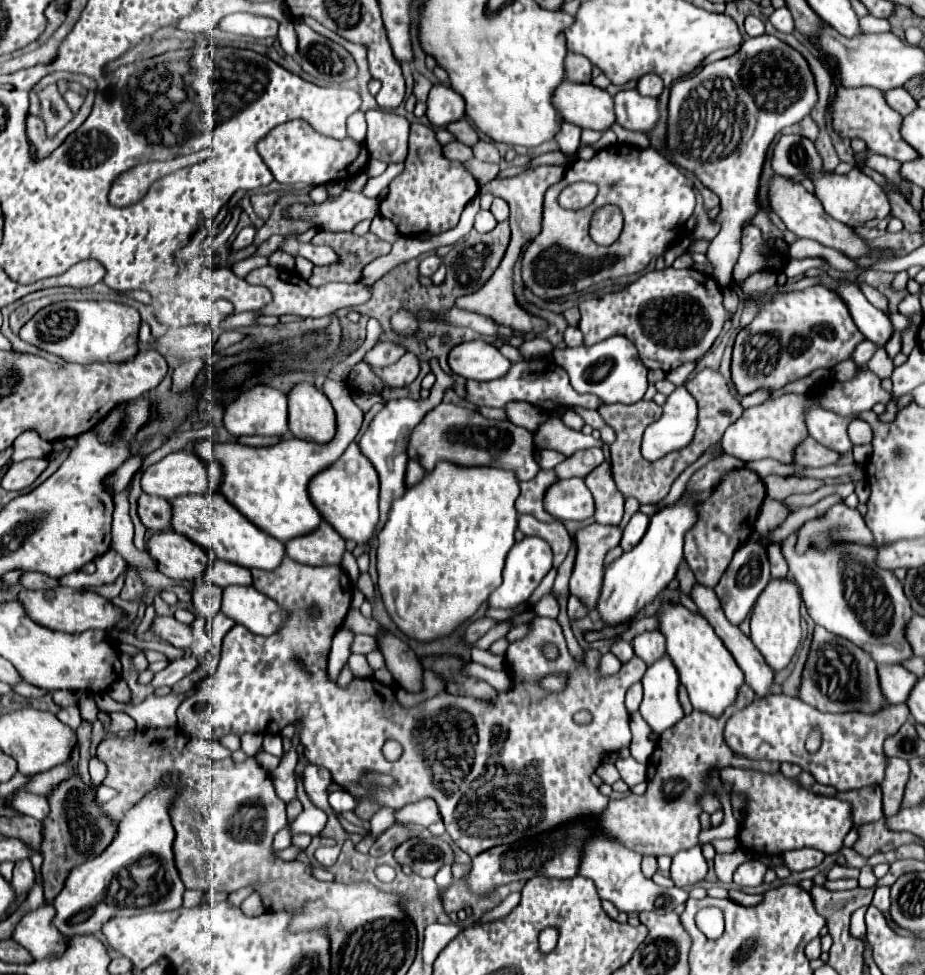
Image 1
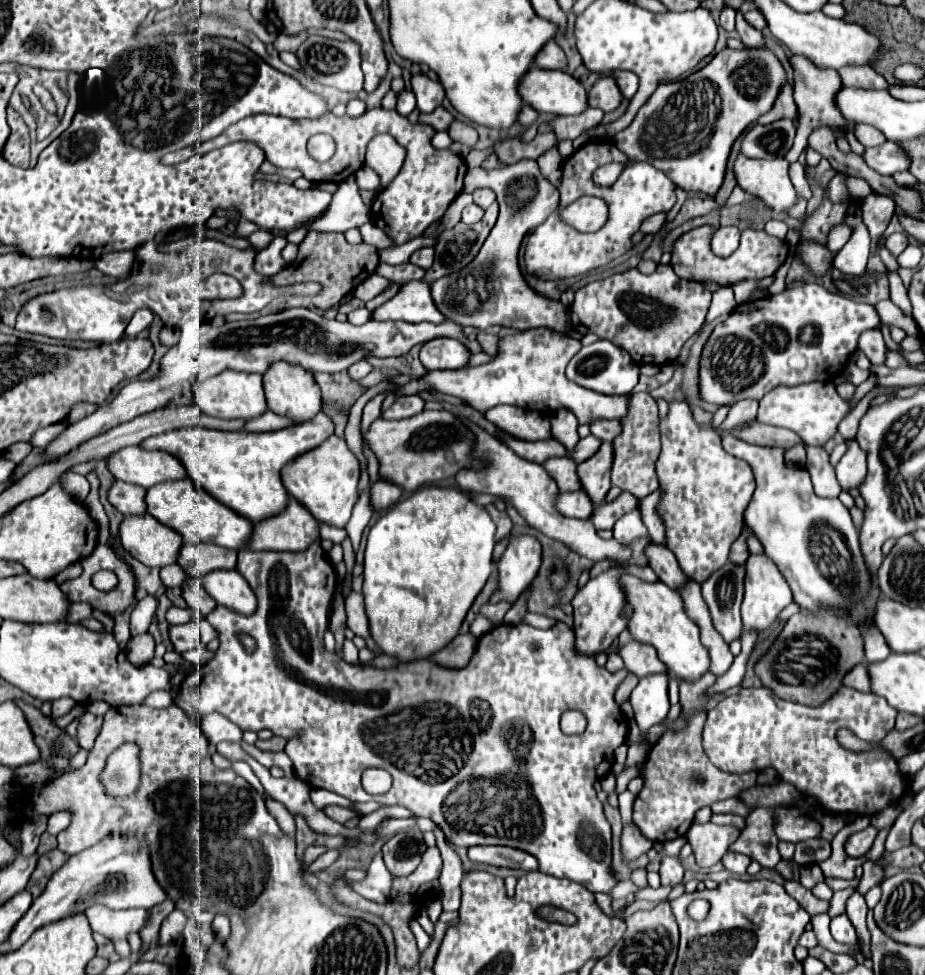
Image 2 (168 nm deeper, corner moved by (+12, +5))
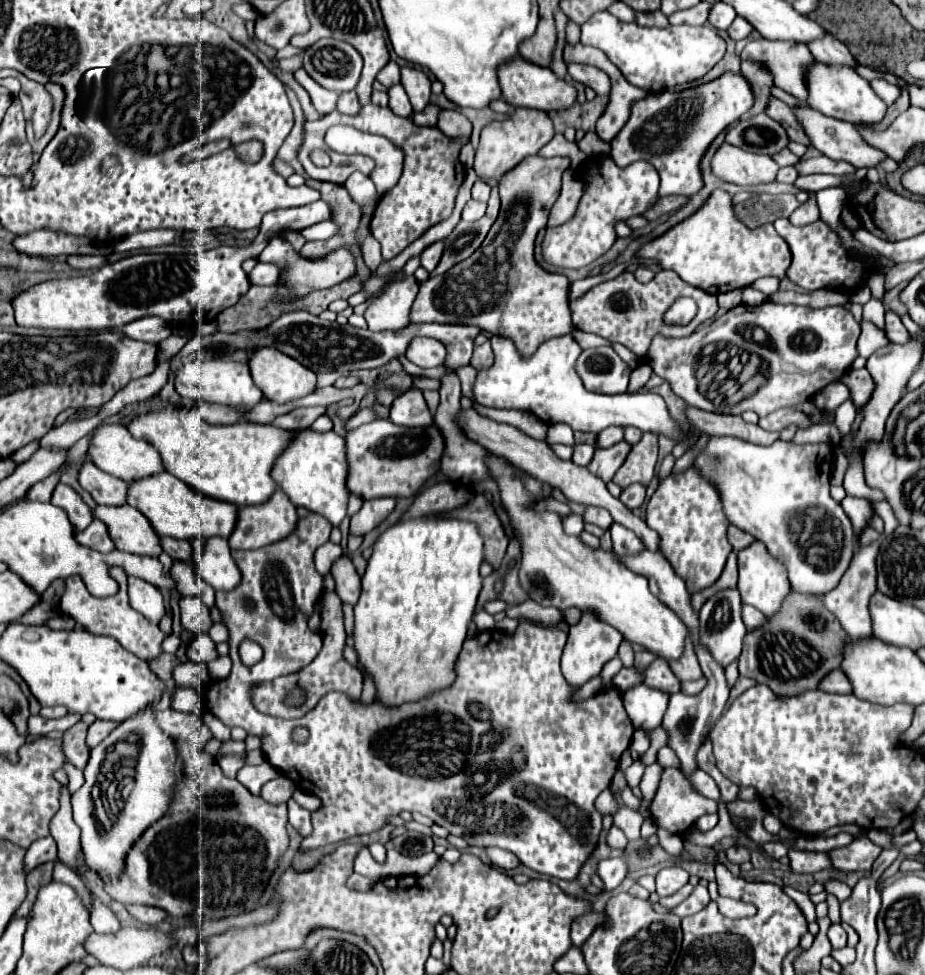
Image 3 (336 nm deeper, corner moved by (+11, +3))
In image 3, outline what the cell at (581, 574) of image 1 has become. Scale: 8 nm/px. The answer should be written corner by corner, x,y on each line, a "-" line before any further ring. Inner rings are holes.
627,486
623,492
621,492
621,502
629,508
629,510
635,510
643,504
643,498
645,498
645,486

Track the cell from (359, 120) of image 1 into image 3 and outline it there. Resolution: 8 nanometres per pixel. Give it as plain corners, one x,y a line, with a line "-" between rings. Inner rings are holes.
303,68
295,70
295,80
309,92
309,96
311,96
313,106
317,108
317,112
321,112
325,116
325,114
329,114
329,112
333,112
337,108
339,94
331,92
331,90
327,90
323,86
319,86
315,80
309,78
309,74

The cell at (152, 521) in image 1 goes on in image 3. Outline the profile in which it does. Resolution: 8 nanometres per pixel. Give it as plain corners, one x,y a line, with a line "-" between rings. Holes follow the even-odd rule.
83,464
79,482
85,490
91,492
97,504
101,506
125,506
127,504
127,490
129,484
123,480
117,480
115,476
105,474
95,464

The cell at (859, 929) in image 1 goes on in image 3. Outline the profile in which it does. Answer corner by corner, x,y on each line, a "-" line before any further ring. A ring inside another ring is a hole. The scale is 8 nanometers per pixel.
831,924
831,928
829,928
829,940
831,940
833,948
843,948
847,944
847,934
845,934
845,930
843,930
841,924

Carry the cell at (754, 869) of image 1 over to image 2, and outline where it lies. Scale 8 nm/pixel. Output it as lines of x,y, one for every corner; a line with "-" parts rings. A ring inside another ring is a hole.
728,852
724,858
722,858
722,864
726,870
734,872
734,874
746,874
746,868
752,860
744,854
738,854
738,852

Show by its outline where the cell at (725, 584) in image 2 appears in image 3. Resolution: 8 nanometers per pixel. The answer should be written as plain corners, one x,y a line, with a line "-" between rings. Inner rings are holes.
737,588
715,592
701,606
699,620
699,634
703,634
703,642
711,646
711,654
717,662
727,666
739,658
747,630
741,620
741,596

